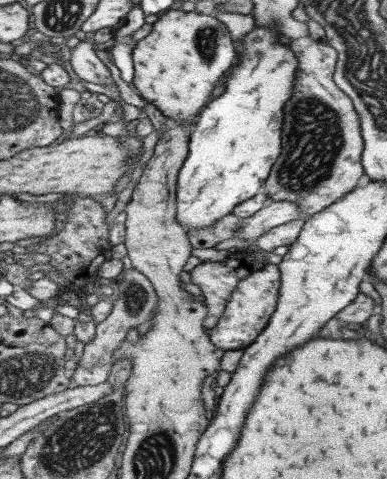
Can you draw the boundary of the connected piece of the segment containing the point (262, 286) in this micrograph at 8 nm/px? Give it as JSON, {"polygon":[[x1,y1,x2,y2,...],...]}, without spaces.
{"polygon":[[266,263,264,267,246,279,241,279,225,304,218,323,206,334,210,343,223,351,243,349,250,345,266,327,270,314,277,303,280,272,277,265]]}

